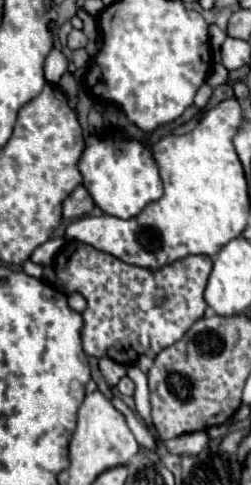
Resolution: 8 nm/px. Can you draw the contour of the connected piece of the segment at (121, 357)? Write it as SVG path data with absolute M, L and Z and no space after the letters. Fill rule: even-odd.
M66 242L60 254L54 260L54 270L58 276L58 284L64 292L80 292L88 300L88 308L84 310L84 330L82 330L82 342L88 356L98 358L112 358L122 366L130 366L138 360L138 356L146 354L148 358L156 358L160 350L166 346L172 346L178 342L190 326L204 316L204 310L208 308L204 300L206 282L212 270L210 256L198 254L198 256L186 256L182 260L176 260L160 270L140 268L134 264L126 264L112 254L100 252L84 242Z

